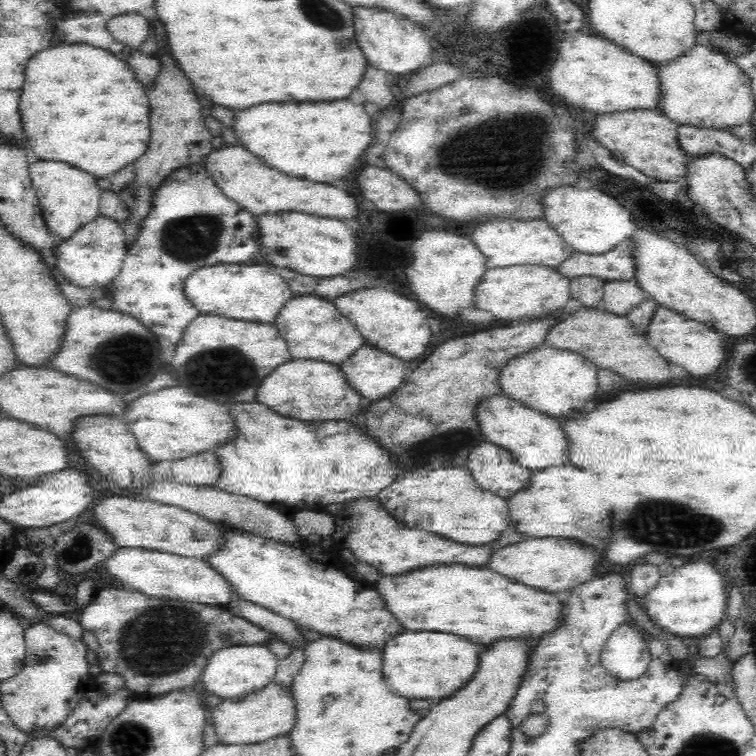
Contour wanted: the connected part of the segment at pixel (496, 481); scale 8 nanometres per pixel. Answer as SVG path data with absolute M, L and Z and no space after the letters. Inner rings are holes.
M486 440L470 450L468 470L470 470L470 474L472 474L472 478L476 480L478 486L484 486L486 490L494 490L504 498L508 498L522 485L528 484L529 474L531 473L529 468L516 461L516 458L508 449Z

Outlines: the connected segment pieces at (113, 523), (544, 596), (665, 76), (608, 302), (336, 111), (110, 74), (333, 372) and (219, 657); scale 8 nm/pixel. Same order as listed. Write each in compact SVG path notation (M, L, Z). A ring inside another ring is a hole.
M116 494L102 498L94 506L92 514L113 538L117 547L159 549L160 552L202 559L206 552L212 552L212 546L216 544L216 527L212 526L209 519L151 500L132 500L124 498L124 494Z
M432 564L404 574L380 573L379 576L374 590L384 602L384 608L406 631L450 632L466 636L474 644L490 644L492 640L504 638L541 637L556 628L556 620L560 616L562 602L552 597L552 593L525 587L488 568L468 568L464 564Z
M694 44L672 60L652 63L656 71L656 107L677 125L725 129L746 123L752 112L748 78L726 55Z
M634 279L607 282L603 286L603 299L608 312L625 315L651 297L637 288Z
M348 100L334 102L272 102L272 104L256 104L250 108L240 108L232 116L232 130L238 138L238 144L262 159L265 165L276 168L284 174L306 178L314 182L332 182L350 174L360 162L362 152L370 144L370 118L362 106L354 106Z
M58 44L36 52L24 70L24 86L18 102L26 144L38 158L68 162L94 176L118 172L144 152L148 144L148 96L134 71L107 50L90 44Z
M290 360L276 366L258 386L256 401L298 420L349 420L360 408L360 396L348 388L338 365L318 360Z
M242 645L223 648L212 653L200 678L204 692L218 698L236 699L262 690L272 683L278 660L266 645Z

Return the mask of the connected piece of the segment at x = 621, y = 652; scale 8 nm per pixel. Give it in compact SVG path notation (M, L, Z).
M622 626L603 644L598 659L605 674L623 681L636 680L644 674L651 656L642 637L632 627Z

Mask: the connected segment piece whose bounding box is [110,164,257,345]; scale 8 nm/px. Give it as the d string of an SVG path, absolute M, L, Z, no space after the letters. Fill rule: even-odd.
M202 164L172 172L155 194L155 206L152 207L151 212L150 220L144 224L141 239L128 250L120 272L111 283L114 288L111 294L114 294L114 298L110 302L114 302L118 312L130 314L154 335L164 336L175 345L180 340L186 324L198 316L198 312L183 298L184 278L194 269L204 265L246 264L253 260L257 254L256 244L253 244L253 240L249 240L253 218L236 202L224 196L224 193L208 177Z

